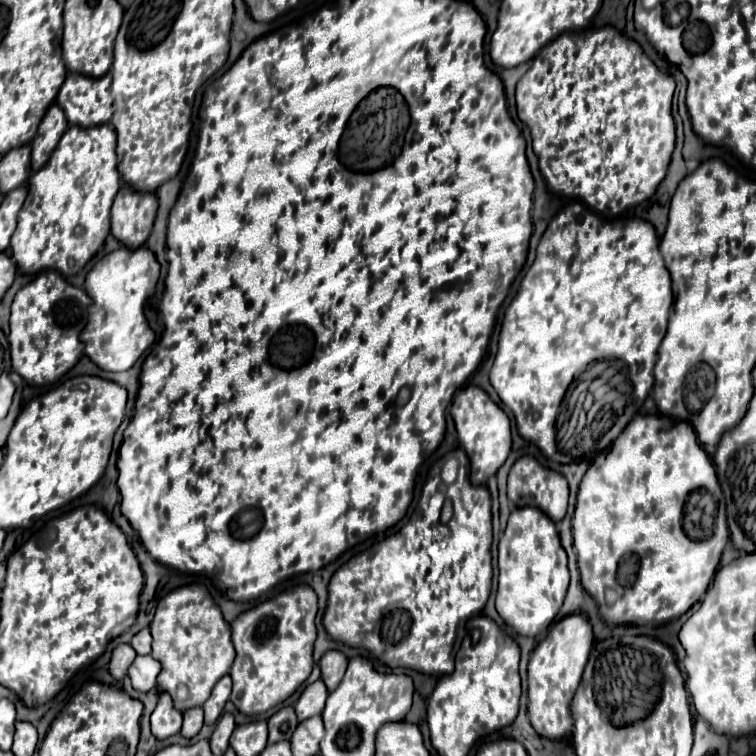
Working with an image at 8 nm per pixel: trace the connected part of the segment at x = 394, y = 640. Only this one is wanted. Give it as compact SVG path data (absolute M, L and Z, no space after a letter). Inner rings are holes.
M456 448L448 456L460 460L460 472L454 484L446 486L438 474L430 478L422 490L418 506L408 524L392 538L384 538L368 550L352 557L334 572L328 584L328 606L324 612L324 628L328 638L352 648L366 648L390 668L412 668L422 674L450 674L454 656L460 648L466 622L480 614L492 590L492 512L490 492L486 486L472 486L468 478L468 456ZM450 498L454 516L448 524L440 524L440 508Z

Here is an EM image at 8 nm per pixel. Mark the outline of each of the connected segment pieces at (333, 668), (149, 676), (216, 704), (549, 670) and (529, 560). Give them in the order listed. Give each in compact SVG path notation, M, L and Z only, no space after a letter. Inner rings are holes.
M330 650L322 656L320 660L320 670L322 670L322 680L324 684L328 686L328 690L336 690L336 686L340 684L344 672L346 672L346 666L348 666L348 658L338 652L338 650Z
M136 656L134 664L128 670L132 688L138 692L150 692L152 688L156 688L158 672L160 672L160 662L156 662L152 656Z
M226 674L222 680L218 680L210 698L204 702L204 722L206 724L214 724L220 718L224 704L230 696L230 690L232 690L232 678Z
M570 614L568 618L556 622L548 636L534 648L527 667L528 718L540 736L558 740L572 732L574 720L570 712L570 700L582 680L582 672L593 644L594 635L588 618L582 614Z
M530 506L516 508L498 544L498 566L496 610L502 620L522 636L538 636L548 630L564 602L570 582L566 552L560 546L554 522L542 510Z

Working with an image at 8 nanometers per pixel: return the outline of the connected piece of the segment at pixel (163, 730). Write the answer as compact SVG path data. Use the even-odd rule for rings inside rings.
M162 692L156 710L150 716L150 724L152 724L152 734L158 740L166 740L174 734L180 732L182 726L182 714L172 706L172 698L170 694Z

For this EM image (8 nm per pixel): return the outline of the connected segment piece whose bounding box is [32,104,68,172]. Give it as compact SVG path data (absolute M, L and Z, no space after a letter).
M52 104L48 108L44 120L40 122L38 134L36 134L34 142L32 142L32 170L34 172L38 172L48 162L52 150L60 142L66 128L68 128L68 120L66 120L64 112L60 110L60 106Z

